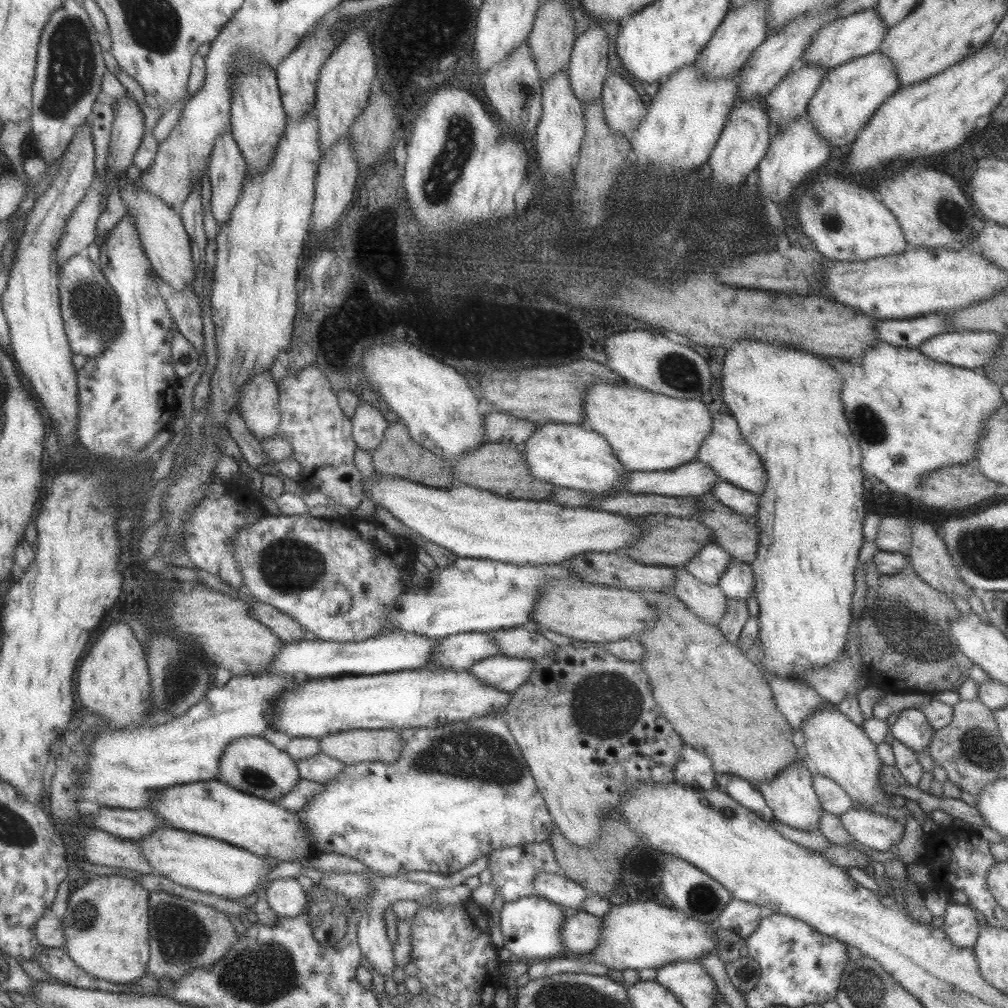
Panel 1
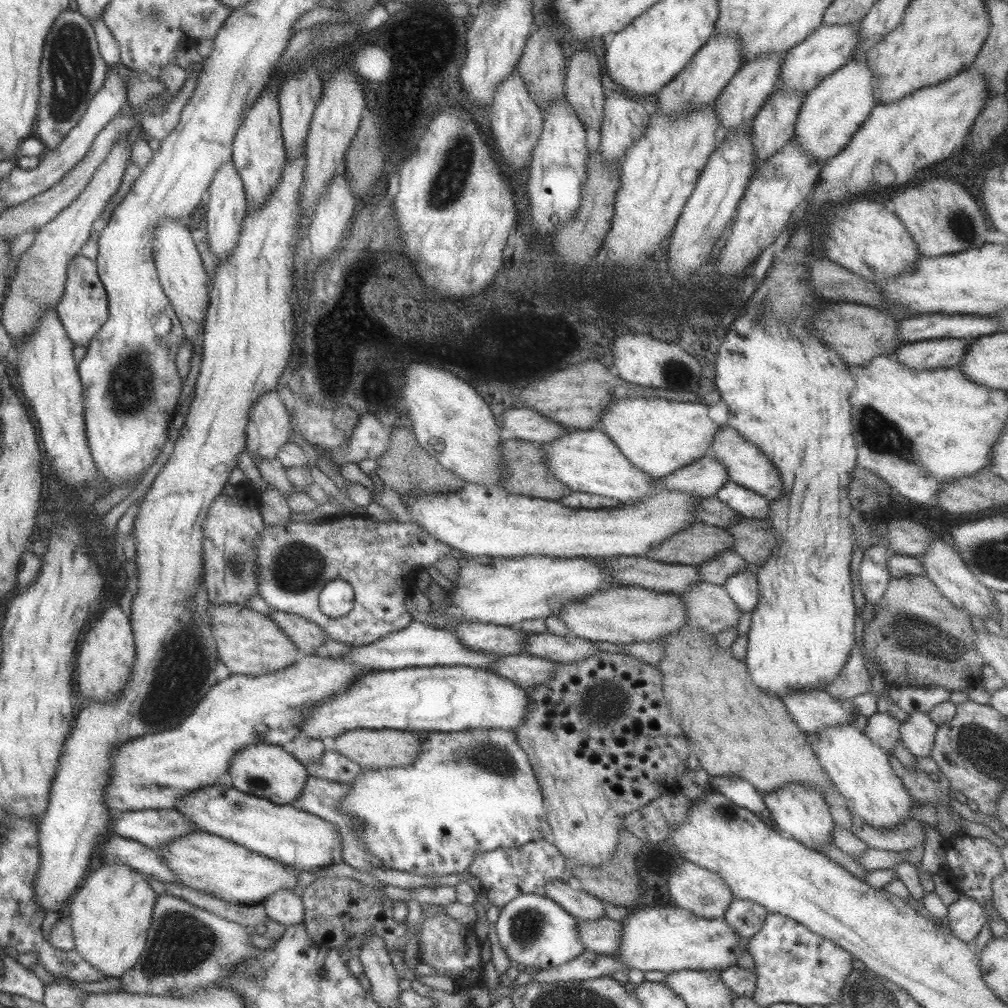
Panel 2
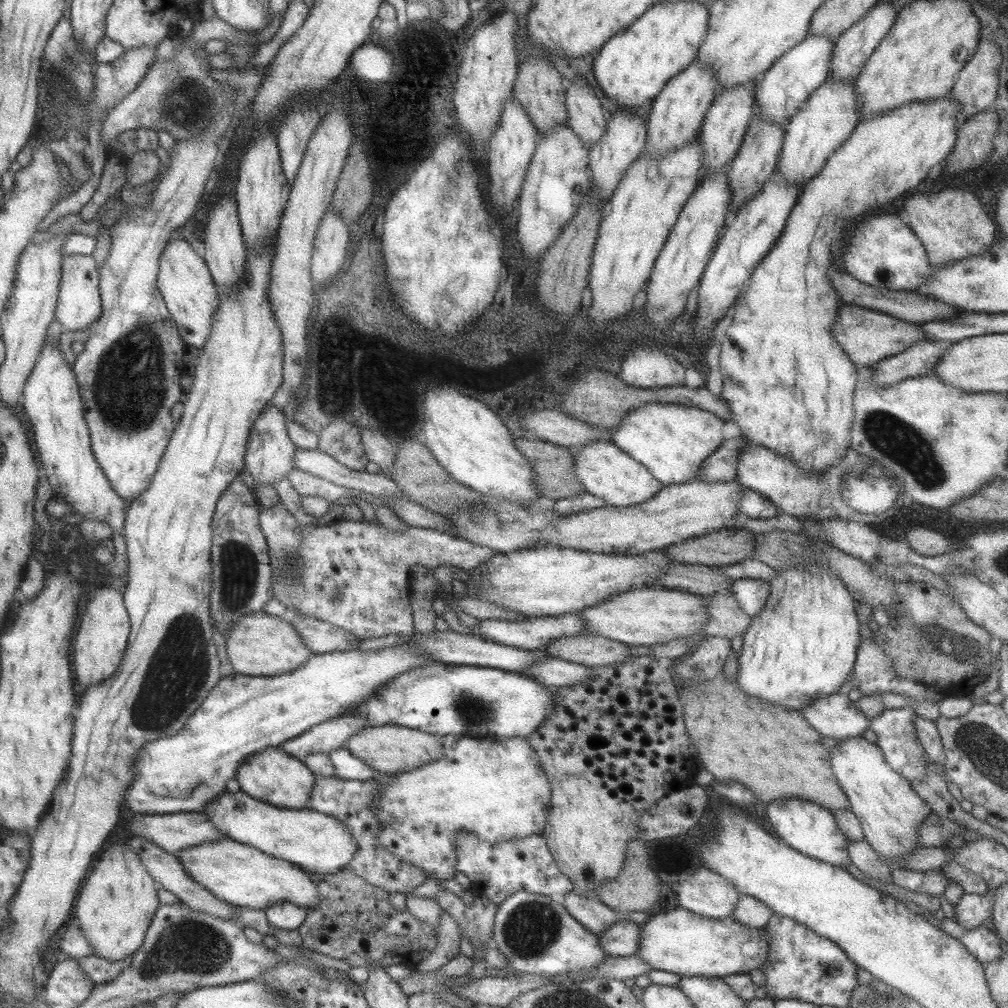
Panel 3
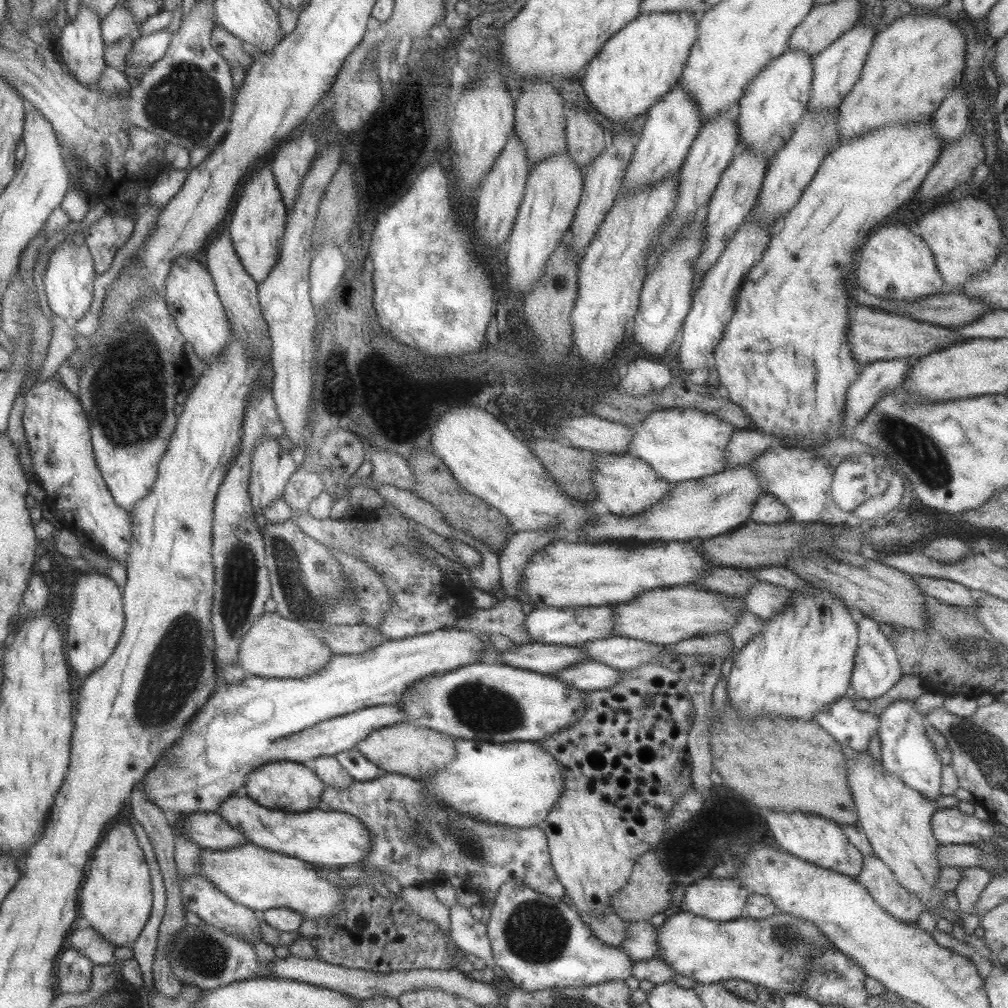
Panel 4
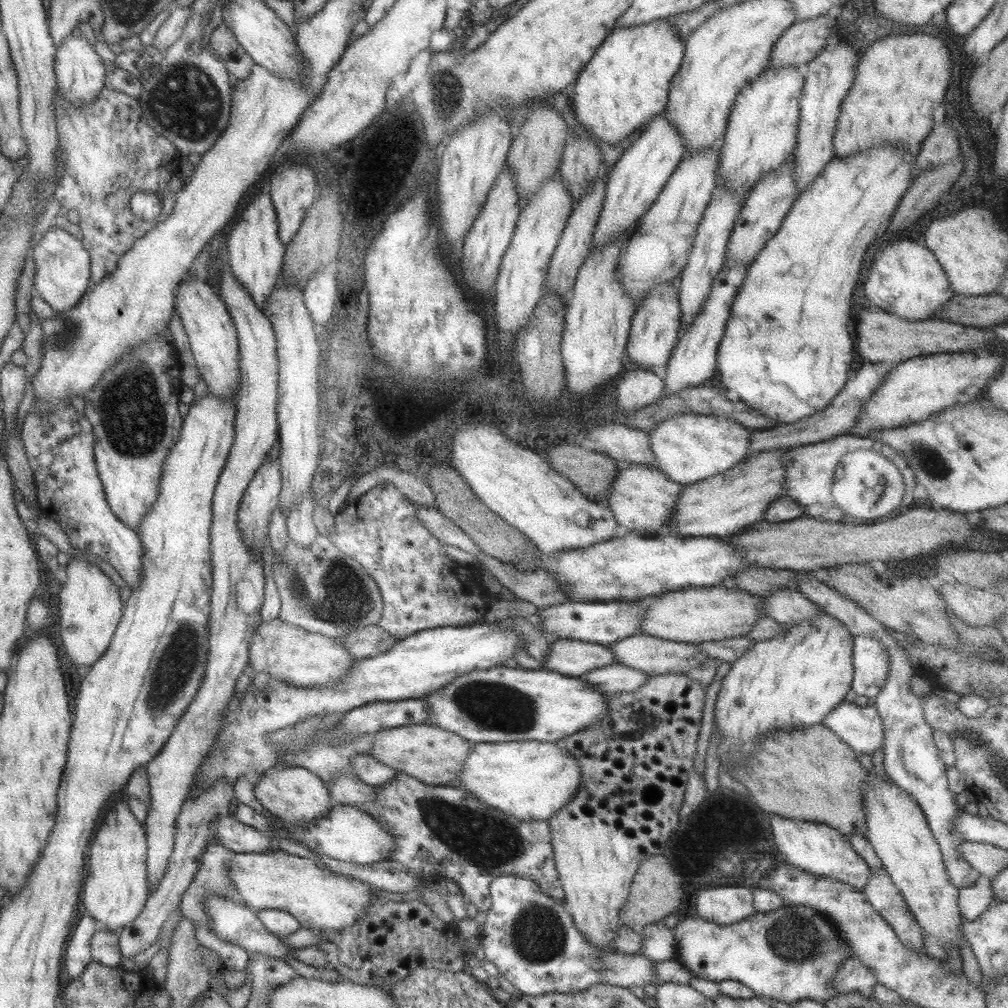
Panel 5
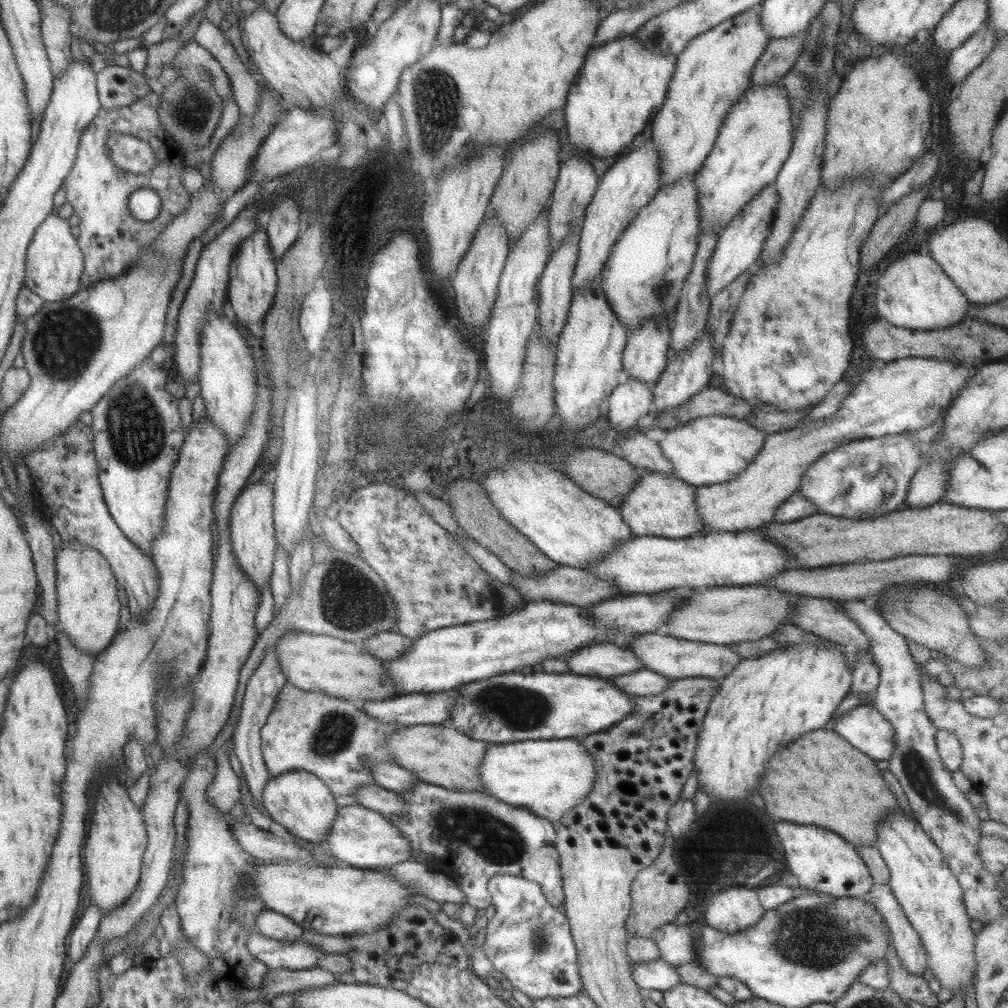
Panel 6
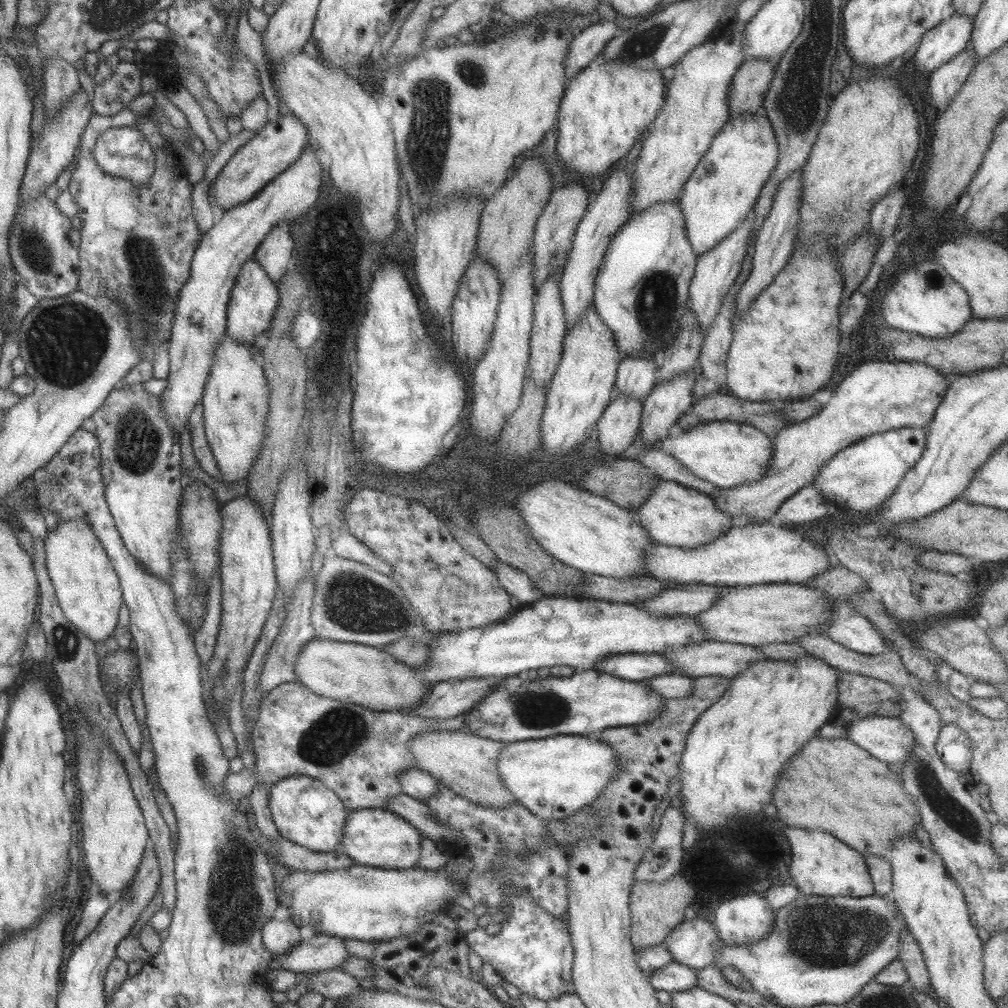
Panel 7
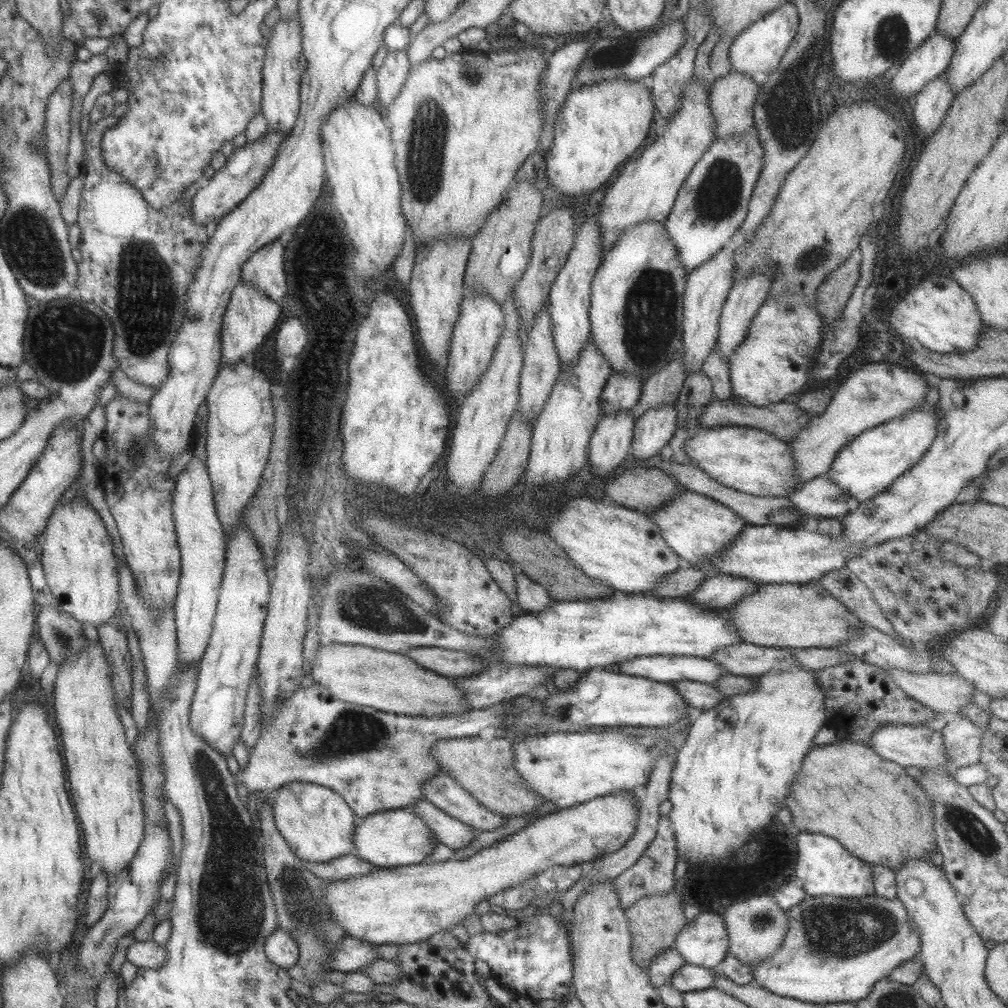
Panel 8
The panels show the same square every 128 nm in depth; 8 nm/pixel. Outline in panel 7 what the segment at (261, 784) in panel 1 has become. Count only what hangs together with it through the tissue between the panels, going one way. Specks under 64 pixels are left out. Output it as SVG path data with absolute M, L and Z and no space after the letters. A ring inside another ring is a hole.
M294 775L275 782L268 793L268 807L272 821L283 839L311 852L331 853L339 850L348 809L343 806L339 797L319 783L319 780Z

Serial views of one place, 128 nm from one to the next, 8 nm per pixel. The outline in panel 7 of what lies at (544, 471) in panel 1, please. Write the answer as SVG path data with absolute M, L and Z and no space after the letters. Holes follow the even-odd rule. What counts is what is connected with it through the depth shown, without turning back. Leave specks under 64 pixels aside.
M660 479L649 498L635 511L637 521L653 541L683 550L703 546L732 527L731 516L725 514L723 509L718 509L711 497L693 488L682 487L671 480Z

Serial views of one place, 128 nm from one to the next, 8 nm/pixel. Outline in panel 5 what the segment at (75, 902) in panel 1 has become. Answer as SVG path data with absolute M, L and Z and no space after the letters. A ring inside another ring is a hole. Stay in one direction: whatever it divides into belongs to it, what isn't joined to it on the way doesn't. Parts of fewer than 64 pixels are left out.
M125 799L115 800L103 814L89 846L87 876L81 894L85 912L96 920L98 927L118 932L141 912L149 895L145 854L146 839L142 824L129 811Z

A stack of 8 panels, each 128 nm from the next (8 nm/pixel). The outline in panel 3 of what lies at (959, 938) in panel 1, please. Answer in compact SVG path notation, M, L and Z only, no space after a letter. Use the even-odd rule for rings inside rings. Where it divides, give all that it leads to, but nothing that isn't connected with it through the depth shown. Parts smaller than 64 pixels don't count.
M988 888L984 894L963 893L954 906L956 922L965 928L975 928L988 921L994 903L994 891Z

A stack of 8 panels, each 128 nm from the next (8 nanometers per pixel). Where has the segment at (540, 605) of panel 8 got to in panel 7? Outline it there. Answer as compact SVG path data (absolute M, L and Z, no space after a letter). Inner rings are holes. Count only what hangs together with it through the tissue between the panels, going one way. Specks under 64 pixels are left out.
M498 560L491 570L496 574L496 579L505 589L505 592L510 597L515 598L521 606L534 603L544 596L524 572L518 568L513 568L509 563Z

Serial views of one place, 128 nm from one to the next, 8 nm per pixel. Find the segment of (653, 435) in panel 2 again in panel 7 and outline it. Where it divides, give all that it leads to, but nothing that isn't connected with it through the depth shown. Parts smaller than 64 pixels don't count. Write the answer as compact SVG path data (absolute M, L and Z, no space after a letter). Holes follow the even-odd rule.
M716 420L695 425L682 435L669 438L673 445L672 454L677 461L687 467L695 476L714 484L718 488L735 488L751 484L767 472L772 459L772 438L754 425L737 424L729 420Z

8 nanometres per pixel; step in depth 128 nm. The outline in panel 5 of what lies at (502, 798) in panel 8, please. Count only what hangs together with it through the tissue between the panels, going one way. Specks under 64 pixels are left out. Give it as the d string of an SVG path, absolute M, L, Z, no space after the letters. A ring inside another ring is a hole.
M412 723L409 725L399 726L389 729L380 729L377 733L373 734L371 745L369 745L369 751L365 755L371 755L376 758L381 764L389 768L393 768L396 773L407 774L425 785L444 786L457 783L459 779L459 772L463 769L463 762L471 751L472 744L467 740L441 730L441 728L426 723Z

